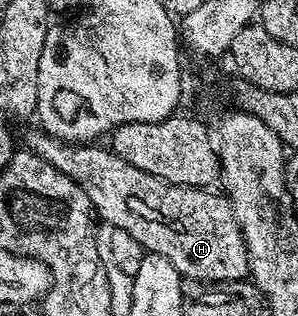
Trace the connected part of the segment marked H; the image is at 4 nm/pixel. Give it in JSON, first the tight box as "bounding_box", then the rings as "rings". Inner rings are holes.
{"bounding_box":[24,127,250,283],"rings":[[[34,127],[25,137],[24,148],[39,159],[51,163],[51,167],[63,171],[75,183],[79,183],[79,187],[87,191],[87,199],[91,199],[96,216],[102,222],[105,220],[109,227],[129,233],[131,239],[137,240],[145,253],[163,255],[171,263],[171,267],[181,273],[182,278],[241,283],[250,276],[245,234],[236,221],[228,196],[220,192],[209,193],[213,191],[195,185],[170,185],[168,181],[155,175],[147,175],[147,171],[139,171],[139,167],[131,167],[131,163],[119,159],[119,155],[115,155],[108,148],[100,149],[99,146],[97,143],[85,143],[74,147],[70,142],[52,137],[44,129]]]}

